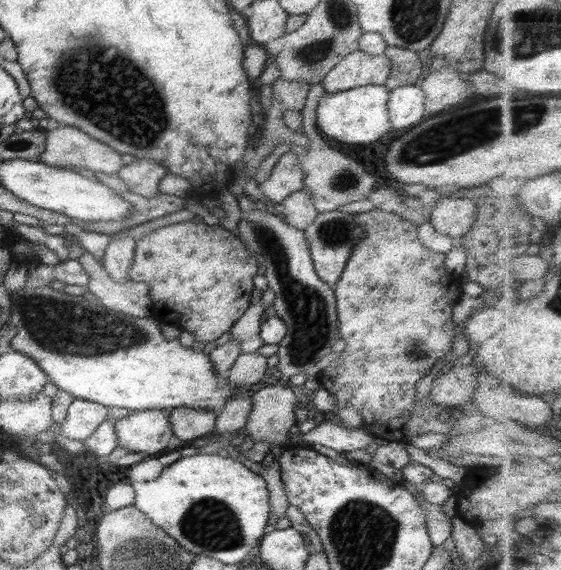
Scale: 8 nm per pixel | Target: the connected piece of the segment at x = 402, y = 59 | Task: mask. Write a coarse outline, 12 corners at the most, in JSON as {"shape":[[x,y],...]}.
{"shape":[[386,47],[390,74],[384,88],[417,84],[425,68],[416,53]]}

